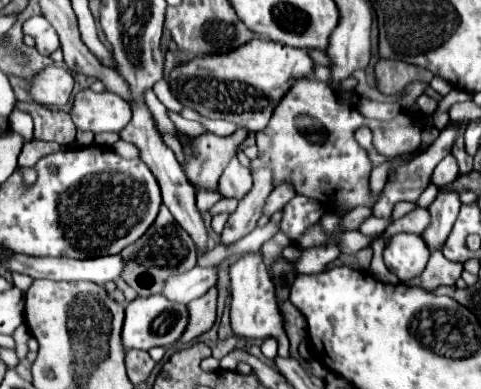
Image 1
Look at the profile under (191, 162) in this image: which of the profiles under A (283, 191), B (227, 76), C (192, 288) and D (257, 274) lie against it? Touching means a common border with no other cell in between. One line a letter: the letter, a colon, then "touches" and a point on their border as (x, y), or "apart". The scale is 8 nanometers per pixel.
A: apart
B: touches (244, 128)
C: apart
D: apart

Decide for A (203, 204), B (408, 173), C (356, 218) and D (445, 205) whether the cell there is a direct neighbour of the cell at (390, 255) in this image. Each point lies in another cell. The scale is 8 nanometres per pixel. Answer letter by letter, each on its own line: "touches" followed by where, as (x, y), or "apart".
A: apart
B: apart
C: apart
D: touches (426, 244)

